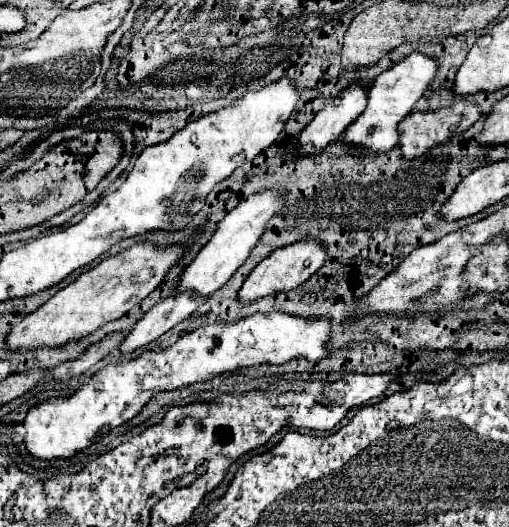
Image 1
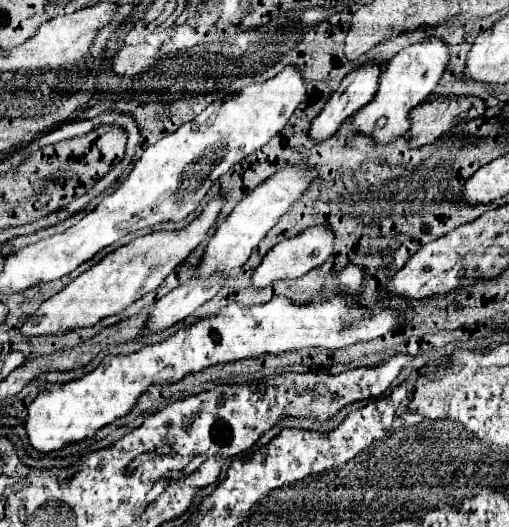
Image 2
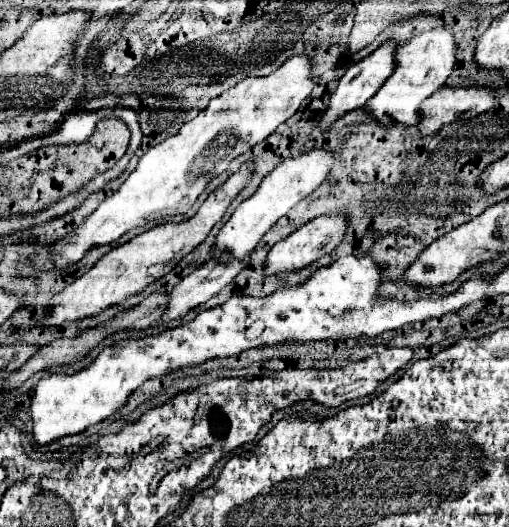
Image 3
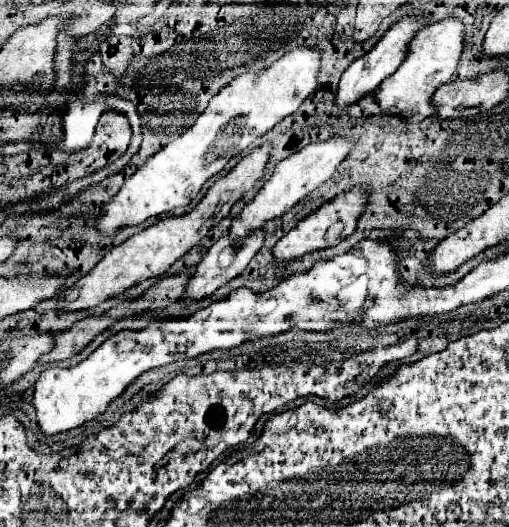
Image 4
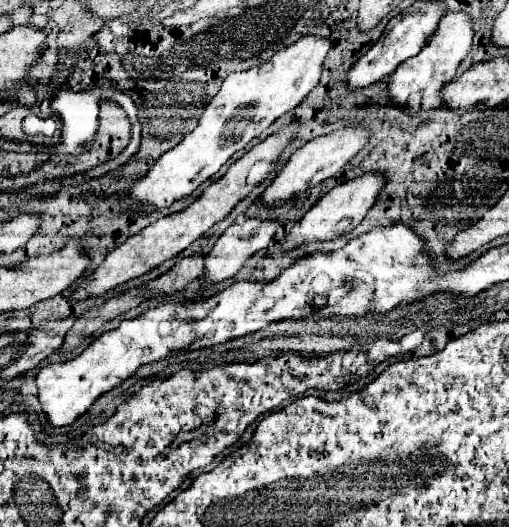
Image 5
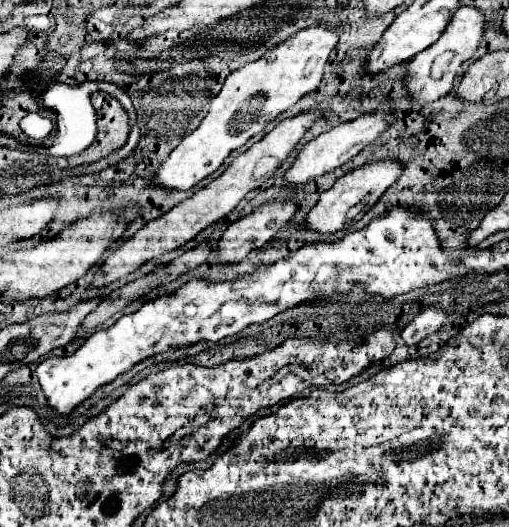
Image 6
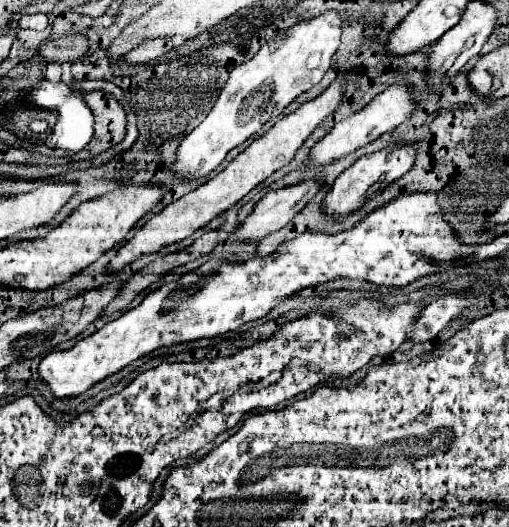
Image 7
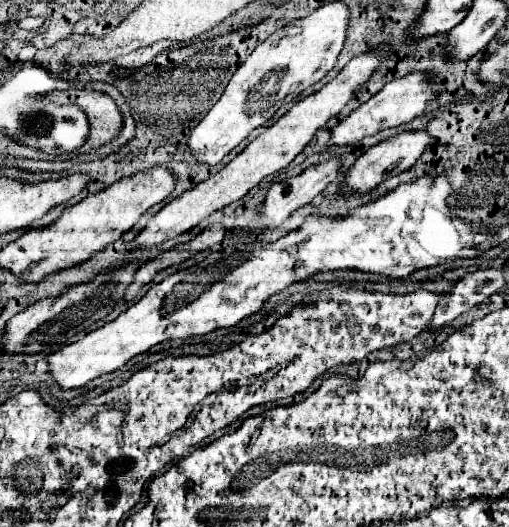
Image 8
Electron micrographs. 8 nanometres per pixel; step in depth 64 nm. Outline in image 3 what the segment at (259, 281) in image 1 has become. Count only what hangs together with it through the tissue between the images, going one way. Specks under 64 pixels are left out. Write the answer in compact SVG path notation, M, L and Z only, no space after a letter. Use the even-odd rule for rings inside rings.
M332 214L332 216L320 216L320 218L314 218L310 220L308 224L304 224L302 228L298 228L296 232L292 232L288 238L276 242L268 256L266 256L266 262L264 262L264 276L272 276L272 274L282 274L282 272L296 272L296 270L302 270L310 264L314 264L316 260L320 260L322 256L330 254L338 244L340 240L344 238L344 232L346 232L346 218L340 216L340 214Z

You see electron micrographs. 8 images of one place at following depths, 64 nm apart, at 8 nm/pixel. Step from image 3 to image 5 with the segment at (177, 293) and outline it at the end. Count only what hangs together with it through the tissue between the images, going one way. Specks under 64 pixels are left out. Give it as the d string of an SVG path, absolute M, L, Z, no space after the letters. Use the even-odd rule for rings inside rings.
M252 218L252 220L244 220L240 224L232 224L220 238L218 242L214 244L214 248L206 254L204 258L204 272L202 272L202 278L204 278L204 286L210 286L210 284L216 284L216 282L224 282L232 276L238 274L238 270L244 266L244 262L254 256L258 250L266 248L276 232L276 228L280 226L282 222L280 220L262 220L262 218Z

